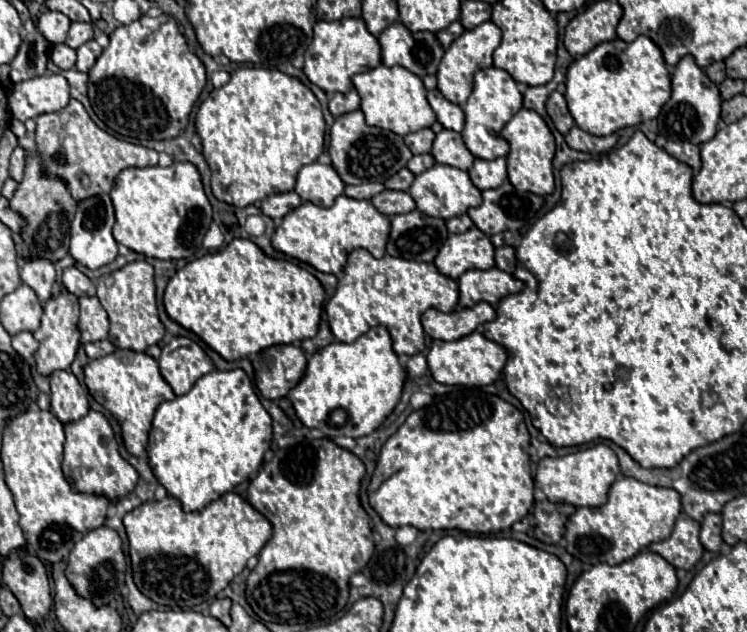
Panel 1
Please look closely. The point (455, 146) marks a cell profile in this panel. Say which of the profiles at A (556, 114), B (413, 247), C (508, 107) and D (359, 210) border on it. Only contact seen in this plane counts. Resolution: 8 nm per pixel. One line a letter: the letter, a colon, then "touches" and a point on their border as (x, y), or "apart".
A: apart
B: apart
C: touches (466, 146)
D: apart

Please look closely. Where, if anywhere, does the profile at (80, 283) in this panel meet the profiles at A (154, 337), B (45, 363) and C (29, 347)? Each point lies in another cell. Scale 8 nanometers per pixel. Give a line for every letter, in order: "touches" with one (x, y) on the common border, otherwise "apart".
A: touches (95, 288)
B: touches (70, 292)
C: apart

